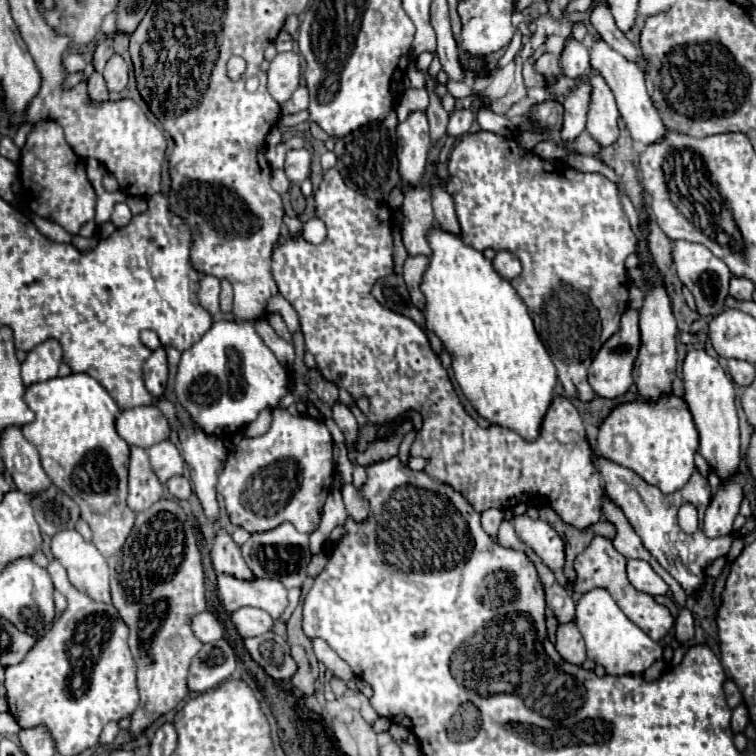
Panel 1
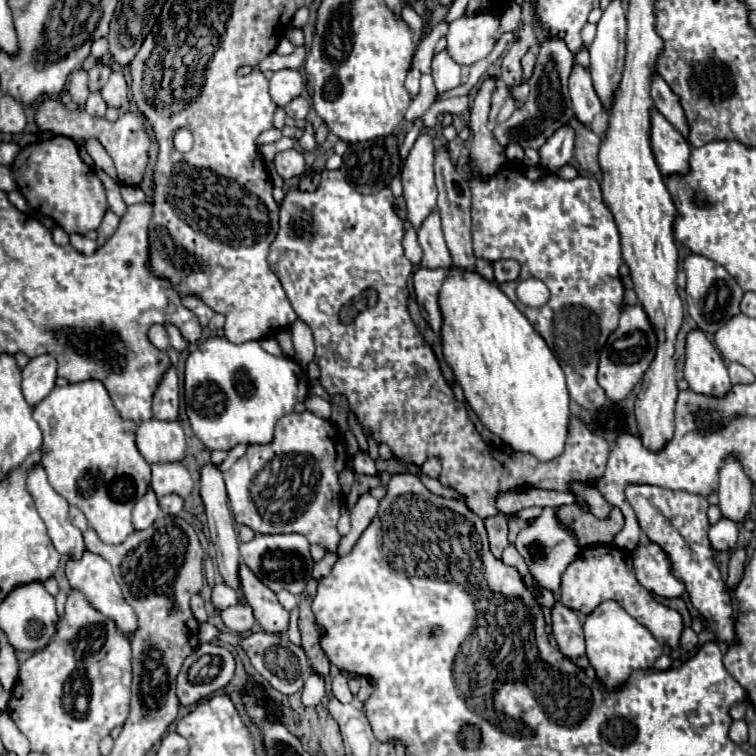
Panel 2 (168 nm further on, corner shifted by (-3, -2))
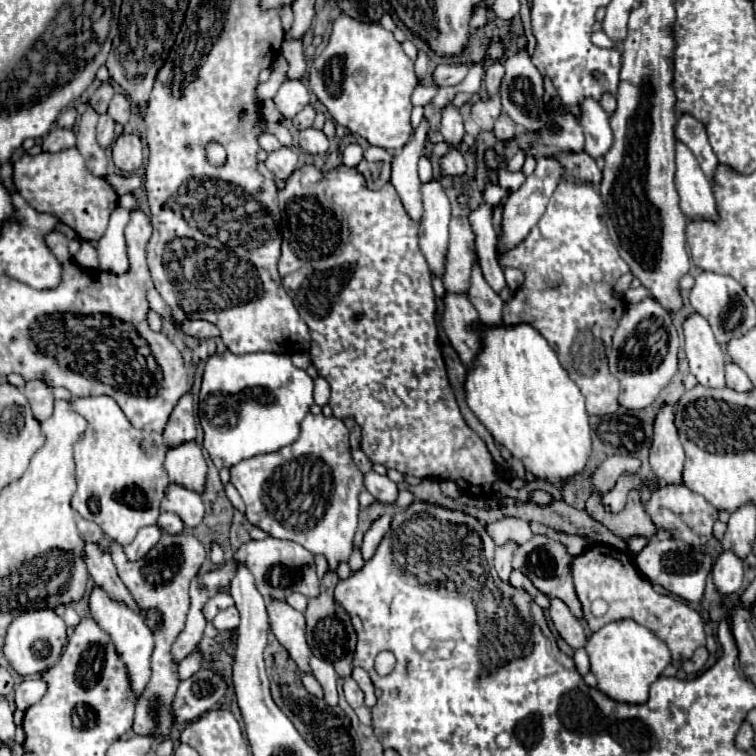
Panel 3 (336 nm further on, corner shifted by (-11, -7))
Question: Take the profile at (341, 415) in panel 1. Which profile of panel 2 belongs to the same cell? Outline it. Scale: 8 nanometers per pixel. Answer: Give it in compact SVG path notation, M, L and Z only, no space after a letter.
M357 452L357 454L353 456L353 464L351 464L351 468L353 468L353 472L355 472L355 474L377 476L375 462L373 462L373 460L371 460L367 454L363 454L363 452Z

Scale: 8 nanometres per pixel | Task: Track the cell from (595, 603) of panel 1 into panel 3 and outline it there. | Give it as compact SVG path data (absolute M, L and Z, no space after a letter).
M633 619L611 621L591 635L587 641L587 653L591 661L591 671L597 677L597 687L607 697L621 703L643 703L647 701L649 685L663 673L671 663L669 647L653 635L647 627Z

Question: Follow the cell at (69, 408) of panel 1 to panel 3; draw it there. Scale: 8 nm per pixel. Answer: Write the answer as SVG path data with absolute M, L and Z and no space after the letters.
M109 395L71 399L71 409L87 419L87 429L83 437L75 443L77 491L71 499L71 507L83 519L91 521L93 517L93 521L103 529L109 539L117 541L119 545L129 545L141 527L157 523L159 517L159 501L163 497L163 489L169 485L169 479L163 473L163 437L155 431L133 429L117 401Z

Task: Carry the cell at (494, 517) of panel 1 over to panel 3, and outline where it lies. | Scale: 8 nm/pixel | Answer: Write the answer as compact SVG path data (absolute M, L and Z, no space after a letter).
M507 541L505 545L501 545L501 547L497 547L497 551L495 551L495 569L497 569L497 573L499 573L499 577L503 579L503 581L507 581L509 579L509 573L511 573L511 561L513 561L513 555L515 555L515 551L517 551L517 543L515 541Z

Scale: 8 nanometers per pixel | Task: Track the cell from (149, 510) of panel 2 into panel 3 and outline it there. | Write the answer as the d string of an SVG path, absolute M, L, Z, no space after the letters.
M149 525L149 527L143 527L139 529L135 541L131 545L125 545L125 553L129 557L129 561L137 561L139 557L143 557L161 537L161 529L157 525Z

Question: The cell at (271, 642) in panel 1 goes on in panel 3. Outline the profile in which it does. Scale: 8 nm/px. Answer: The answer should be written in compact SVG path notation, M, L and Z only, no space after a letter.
M299 671L299 677L301 677L301 683L303 683L303 687L305 687L309 693L313 693L315 697L321 697L321 695L323 695L323 691L321 691L321 685L317 683L317 679L315 679L311 673L307 673L307 671Z

